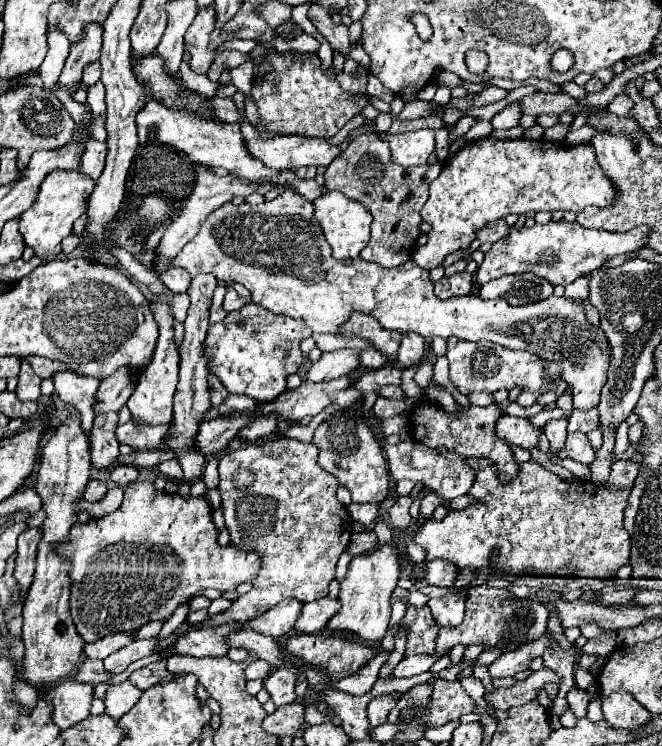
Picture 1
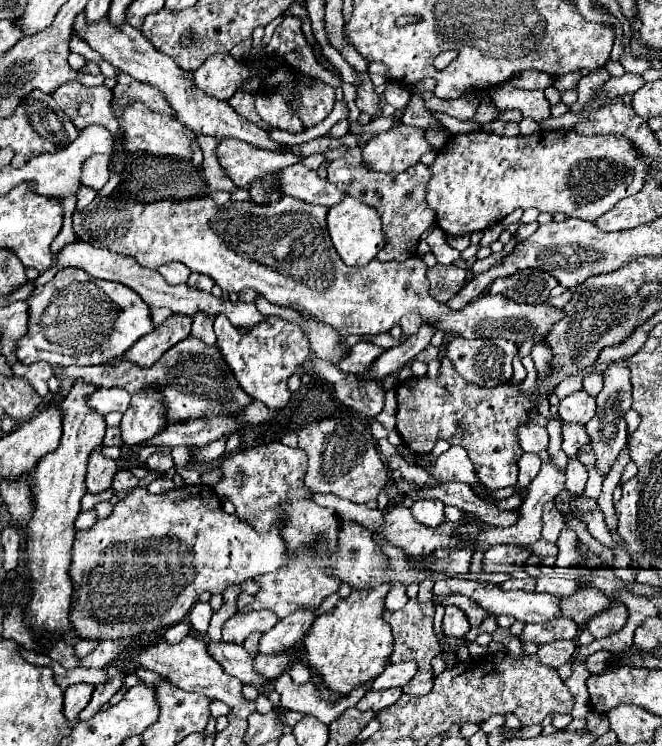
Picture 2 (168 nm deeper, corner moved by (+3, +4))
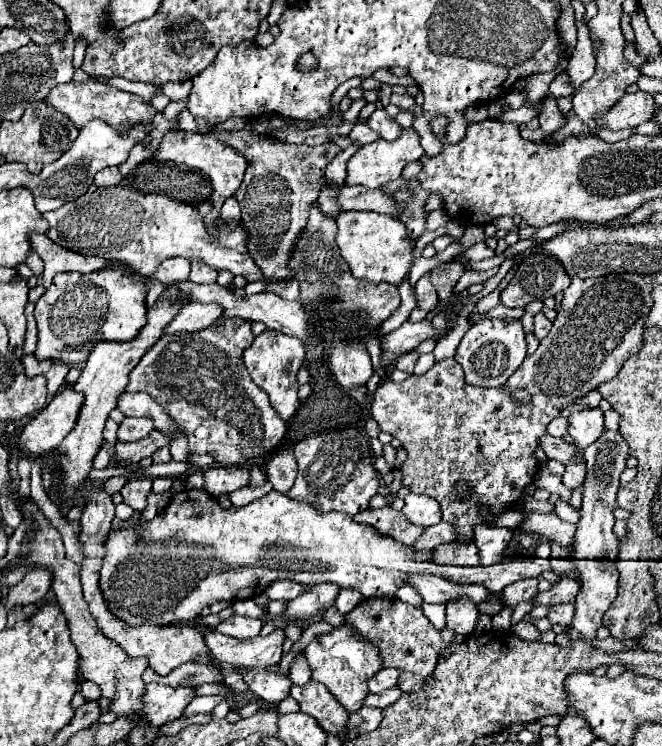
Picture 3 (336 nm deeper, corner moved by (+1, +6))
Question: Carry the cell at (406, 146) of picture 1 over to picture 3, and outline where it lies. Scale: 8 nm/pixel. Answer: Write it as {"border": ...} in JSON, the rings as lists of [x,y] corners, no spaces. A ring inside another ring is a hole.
{"border":[[[403,128],[401,136],[393,142],[379,138],[371,144],[361,146],[357,150],[357,154],[347,164],[347,184],[361,184],[361,186],[367,186],[367,188],[379,188],[379,186],[399,178],[403,168],[409,162],[419,160],[421,156],[425,156],[425,150],[419,144],[419,134],[415,132],[415,128]]]}

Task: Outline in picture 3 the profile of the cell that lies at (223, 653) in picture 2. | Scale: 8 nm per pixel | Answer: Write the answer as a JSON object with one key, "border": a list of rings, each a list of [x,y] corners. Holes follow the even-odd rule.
{"border":[[[243,668],[241,674],[249,690],[271,706],[289,696],[291,680],[287,680],[285,676],[279,676],[267,668]]]}

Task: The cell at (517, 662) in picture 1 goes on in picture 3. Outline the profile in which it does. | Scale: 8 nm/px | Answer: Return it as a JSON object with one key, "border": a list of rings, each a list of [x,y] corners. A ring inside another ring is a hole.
{"border":[[[557,604],[555,608],[549,608],[547,618],[551,620],[551,624],[569,626],[571,620],[573,620],[573,612],[575,612],[575,606],[573,604]]]}

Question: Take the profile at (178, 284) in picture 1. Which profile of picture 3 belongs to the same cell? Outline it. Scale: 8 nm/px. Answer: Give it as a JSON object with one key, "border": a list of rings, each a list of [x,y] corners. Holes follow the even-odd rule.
{"border":[[[167,258],[159,264],[155,272],[157,280],[187,280],[189,278],[189,260]]]}

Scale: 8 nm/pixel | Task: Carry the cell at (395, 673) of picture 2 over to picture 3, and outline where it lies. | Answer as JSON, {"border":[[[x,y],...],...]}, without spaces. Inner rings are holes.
{"border":[[[383,668],[383,670],[377,672],[377,676],[373,676],[369,680],[369,690],[379,694],[379,692],[383,692],[387,688],[397,686],[397,680],[399,680],[399,670],[397,668]]]}

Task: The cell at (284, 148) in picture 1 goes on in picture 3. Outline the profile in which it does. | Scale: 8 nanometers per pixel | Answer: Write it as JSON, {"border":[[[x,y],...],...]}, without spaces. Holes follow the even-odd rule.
{"border":[[[169,130],[161,144],[159,144],[159,150],[155,152],[153,156],[155,160],[171,160],[171,162],[177,162],[177,164],[185,164],[189,168],[197,168],[201,172],[205,172],[209,178],[211,178],[211,184],[213,184],[213,212],[207,214],[207,228],[213,228],[215,224],[215,216],[219,214],[219,208],[223,204],[225,198],[233,196],[241,182],[243,182],[243,176],[249,168],[249,162],[231,146],[225,146],[217,140],[213,140],[209,134],[201,134],[201,132],[177,132],[177,130]]]}

